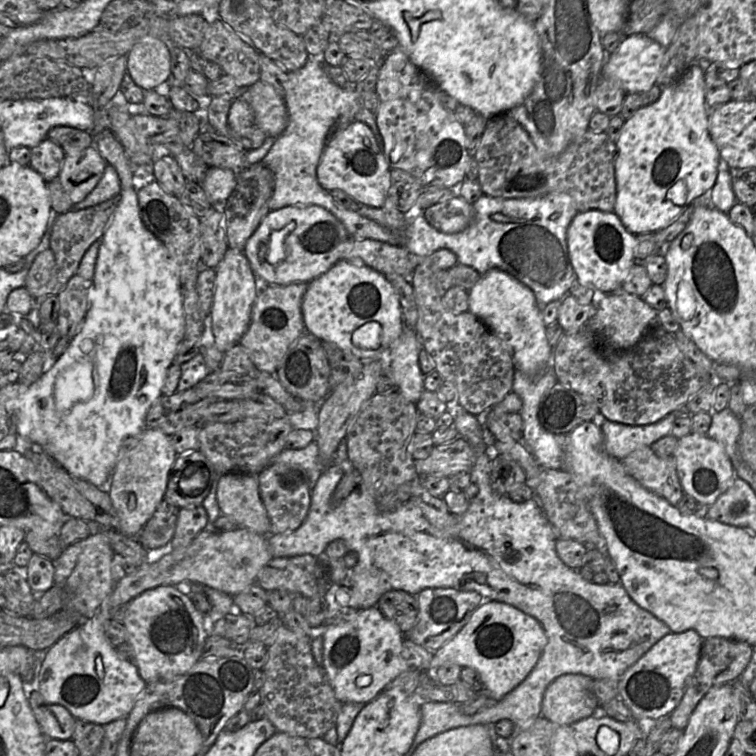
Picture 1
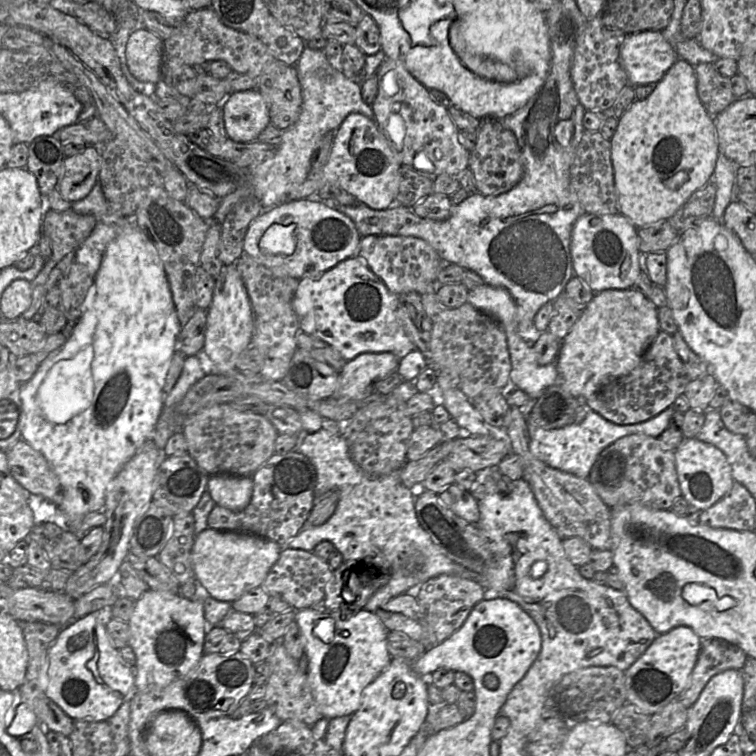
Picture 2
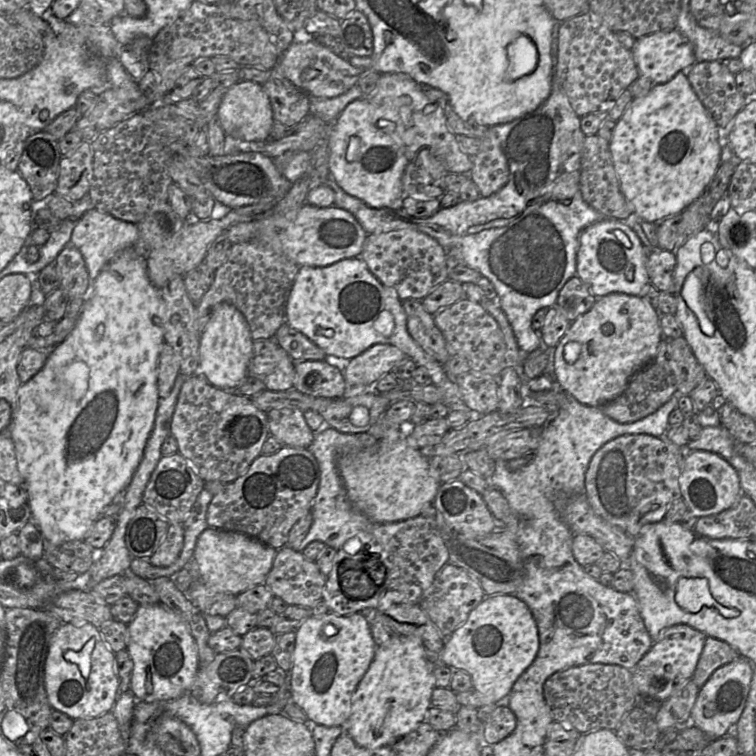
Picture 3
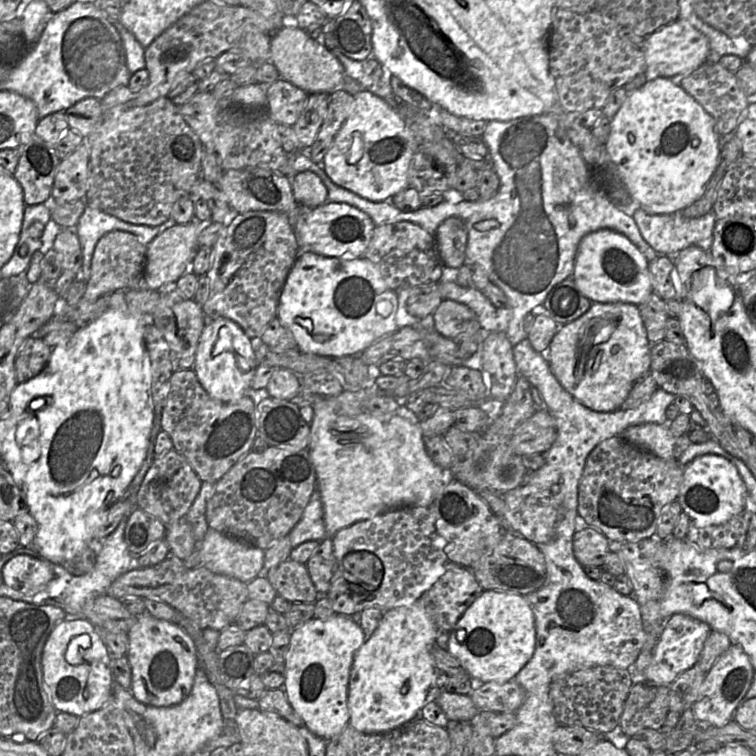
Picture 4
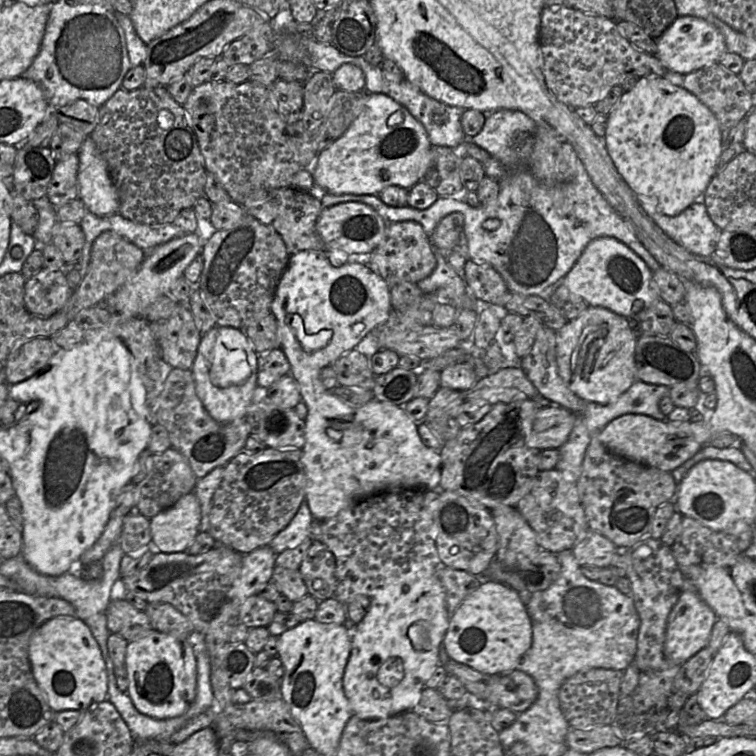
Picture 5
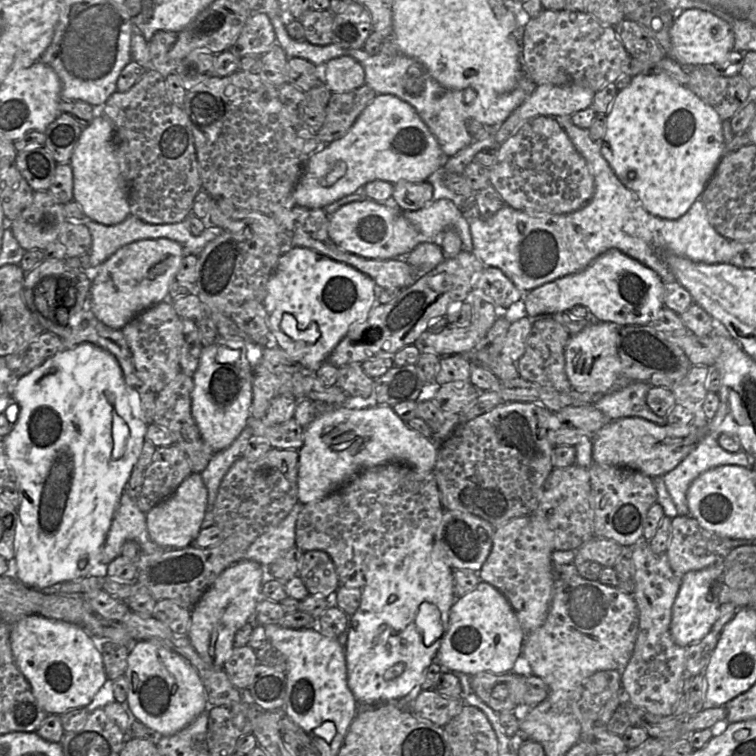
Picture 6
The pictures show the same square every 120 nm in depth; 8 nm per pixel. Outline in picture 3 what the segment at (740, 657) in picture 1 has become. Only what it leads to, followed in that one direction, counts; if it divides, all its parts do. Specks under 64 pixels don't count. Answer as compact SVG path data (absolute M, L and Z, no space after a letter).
M707 637L692 680L701 688L719 667L737 659L740 654L726 642Z

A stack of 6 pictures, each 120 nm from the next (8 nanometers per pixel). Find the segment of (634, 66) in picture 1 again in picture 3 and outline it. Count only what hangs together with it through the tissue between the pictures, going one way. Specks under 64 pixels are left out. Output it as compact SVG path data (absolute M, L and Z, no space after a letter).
M676 29L657 31L636 39L631 52L640 75L650 78L655 84L670 81L678 72L688 70L696 62L691 43Z

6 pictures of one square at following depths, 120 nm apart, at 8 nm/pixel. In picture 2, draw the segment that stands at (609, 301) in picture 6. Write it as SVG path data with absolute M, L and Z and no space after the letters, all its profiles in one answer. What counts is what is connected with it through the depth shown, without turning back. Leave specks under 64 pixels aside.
M582 214L573 226L571 256L574 275L595 293L630 289L642 271L638 229L622 214Z

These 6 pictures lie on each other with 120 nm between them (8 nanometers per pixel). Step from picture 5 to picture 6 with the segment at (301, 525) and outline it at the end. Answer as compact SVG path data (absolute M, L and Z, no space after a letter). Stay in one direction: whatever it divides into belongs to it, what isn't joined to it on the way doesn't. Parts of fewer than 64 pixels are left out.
M297 502L284 520L259 535L245 552L244 559L267 568L296 546L296 522L304 505Z

